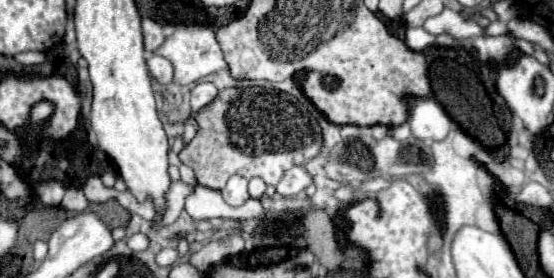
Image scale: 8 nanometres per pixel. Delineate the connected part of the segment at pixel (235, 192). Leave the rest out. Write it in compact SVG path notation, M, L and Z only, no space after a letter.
M234 175L228 179L228 185L222 189L222 197L228 205L232 207L240 207L250 195L248 195L248 189L246 189L248 181L240 175Z

